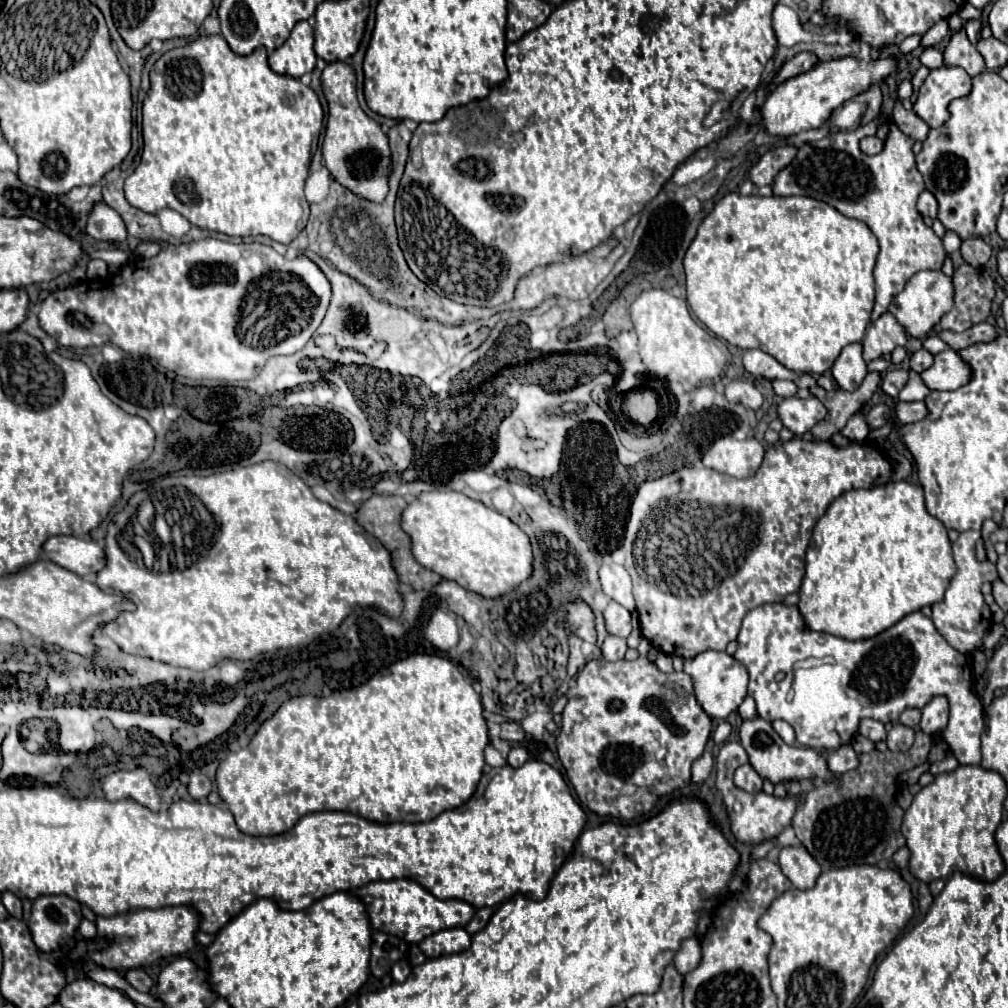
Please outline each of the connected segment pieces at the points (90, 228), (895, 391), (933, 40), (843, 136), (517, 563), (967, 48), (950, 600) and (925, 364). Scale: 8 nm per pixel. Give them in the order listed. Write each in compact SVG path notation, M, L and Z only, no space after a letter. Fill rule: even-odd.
M97 203L95 211L91 213L91 219L87 223L87 233L97 241L125 241L127 239L127 227L117 211L107 207L105 203Z
M889 369L885 375L883 375L883 381L881 381L881 387L887 395L891 395L893 399L899 395L899 391L907 385L909 381L909 373L905 369Z
M941 19L941 21L937 21L937 23L923 35L921 45L923 45L923 47L933 47L933 45L941 43L941 41L947 37L947 33L949 33L947 19Z
M879 119L857 127L855 131L837 133L815 143L805 143L795 159L775 177L773 193L779 197L807 195L829 203L839 213L851 219L865 221L879 241L879 255L875 265L875 307L871 319L879 319L889 303L899 295L905 283L919 271L939 271L945 263L943 241L933 233L931 227L923 223L915 203L925 191L923 177L915 167L913 139L903 135L895 125L891 127L885 147L879 155L869 157L859 149L859 141L867 135L875 135L879 129Z
M421 493L407 505L401 519L401 527L411 537L415 559L425 569L459 583L467 591L501 599L533 573L529 535L509 517L463 493Z
M965 25L953 33L949 45L943 51L945 57L945 65L953 65L953 67L963 67L971 77L979 75L985 67L983 57L979 55L979 51L969 43L967 33L965 33Z
M963 531L959 539L953 543L953 557L955 557L957 571L945 591L945 599L933 605L933 617L931 617L937 631L947 639L947 643L963 655L971 655L973 651L985 651L983 635L987 627L991 625L991 611L983 599L981 585L983 581L997 579L997 569L989 561L979 563L975 559L973 547L979 537L981 537L981 531Z
M919 349L917 353L911 355L911 369L917 373L923 373L925 369L929 369L933 365L933 355L927 349Z

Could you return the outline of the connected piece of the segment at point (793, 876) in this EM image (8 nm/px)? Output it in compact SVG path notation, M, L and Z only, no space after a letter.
M783 847L779 855L779 867L785 877L793 883L795 889L807 891L815 885L815 879L821 875L821 867L807 855L803 847Z

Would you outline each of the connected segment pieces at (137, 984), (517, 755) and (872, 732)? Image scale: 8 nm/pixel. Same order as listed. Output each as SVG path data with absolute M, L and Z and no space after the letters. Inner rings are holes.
M131 969L125 973L125 979L141 993L149 993L153 989L153 979L143 969Z
M515 747L515 749L511 749L511 753L509 753L509 757L507 757L507 763L511 765L511 767L521 767L523 763L527 761L527 751L523 749L523 747Z
M863 719L863 723L859 725L859 733L861 733L863 737L871 739L873 743L887 739L885 727L883 727L879 721L875 721L875 719Z

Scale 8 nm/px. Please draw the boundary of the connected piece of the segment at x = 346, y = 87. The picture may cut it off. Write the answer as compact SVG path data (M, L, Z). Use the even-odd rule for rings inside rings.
M343 61L329 63L323 69L321 83L323 93L329 103L329 119L325 127L323 139L323 161L329 169L331 177L349 189L351 193L381 203L389 193L389 173L391 173L391 149L389 139L381 131L379 123L375 123L367 113L361 109L355 93L355 71L351 65Z

